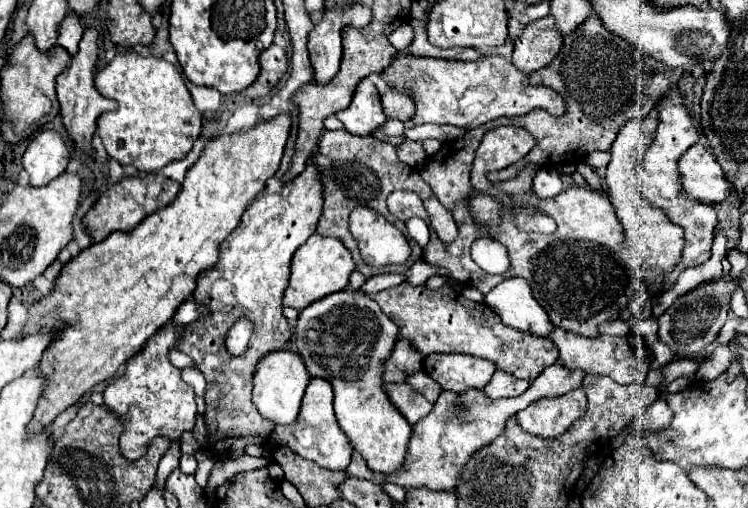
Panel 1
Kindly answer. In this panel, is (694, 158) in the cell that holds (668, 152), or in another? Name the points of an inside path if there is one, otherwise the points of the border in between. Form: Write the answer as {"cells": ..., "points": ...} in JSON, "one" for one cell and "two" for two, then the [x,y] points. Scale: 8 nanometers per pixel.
{"cells":"two","points":[[699,141],[692,144],[692,147],[688,148],[688,151],[679,157],[678,172],[681,187],[685,195],[688,195],[691,199],[713,205]]}

